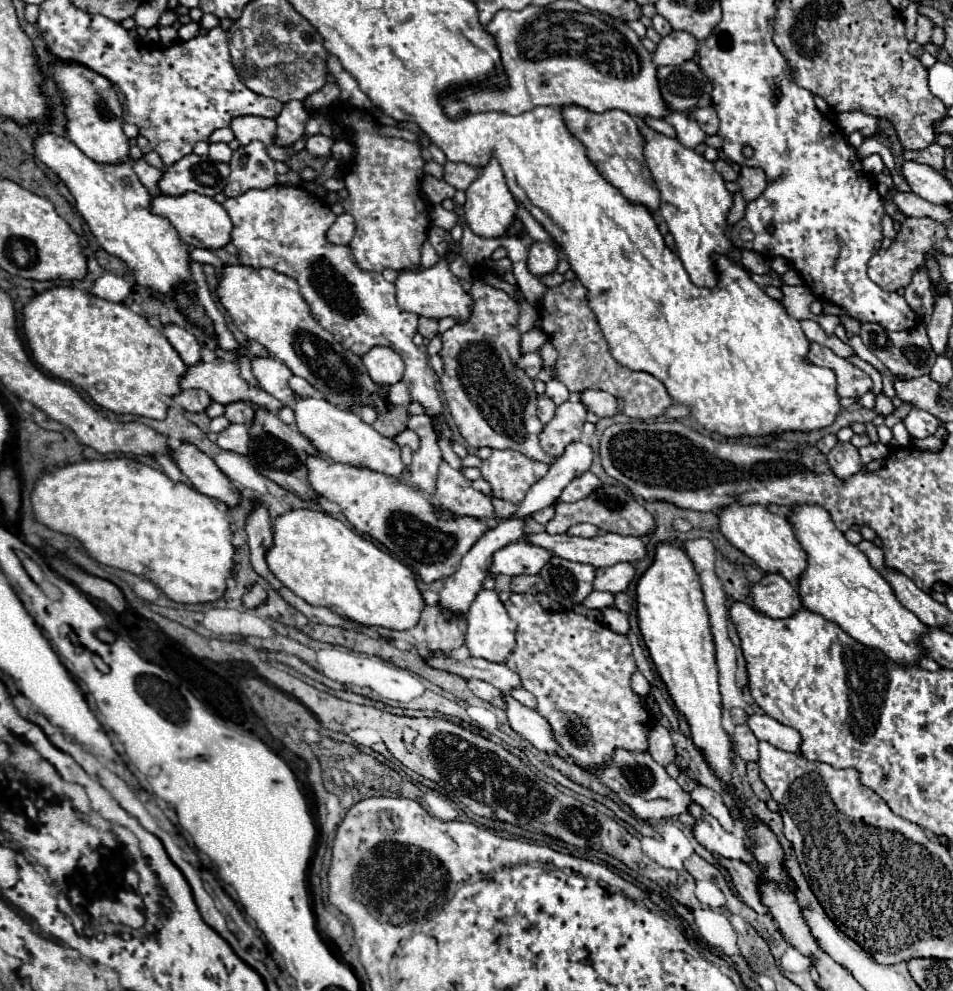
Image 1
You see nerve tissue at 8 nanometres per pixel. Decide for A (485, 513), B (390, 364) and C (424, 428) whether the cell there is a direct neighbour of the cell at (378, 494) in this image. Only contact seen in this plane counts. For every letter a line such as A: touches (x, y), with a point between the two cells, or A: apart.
A: touches (453, 514)
B: apart
C: touches (422, 490)

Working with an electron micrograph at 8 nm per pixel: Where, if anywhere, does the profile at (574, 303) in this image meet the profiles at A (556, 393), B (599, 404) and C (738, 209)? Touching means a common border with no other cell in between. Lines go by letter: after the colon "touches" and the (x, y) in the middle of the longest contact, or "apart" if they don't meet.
A: touches (563, 383)
B: touches (600, 389)
C: apart

